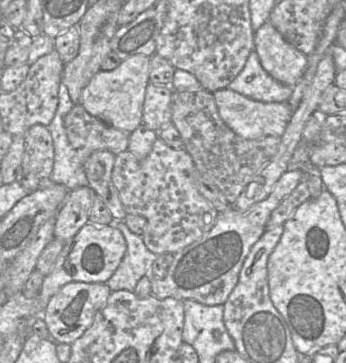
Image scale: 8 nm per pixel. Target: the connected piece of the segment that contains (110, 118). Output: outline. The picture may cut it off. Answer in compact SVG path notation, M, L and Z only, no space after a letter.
M133 55L111 71L99 71L83 89L80 105L94 117L126 133L143 123L143 104L149 84L150 57Z

